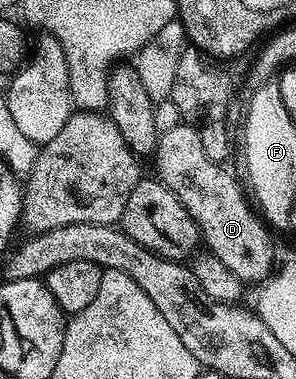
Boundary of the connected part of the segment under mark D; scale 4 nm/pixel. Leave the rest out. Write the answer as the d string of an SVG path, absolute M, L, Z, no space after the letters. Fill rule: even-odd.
M188 123L171 127L171 131L158 136L156 157L159 179L176 195L179 203L187 207L201 231L208 252L215 254L219 263L223 263L223 267L227 267L227 271L231 271L243 283L264 282L274 268L270 230L251 204L247 193L245 198L240 183L224 169L226 166L207 159L201 130Z

